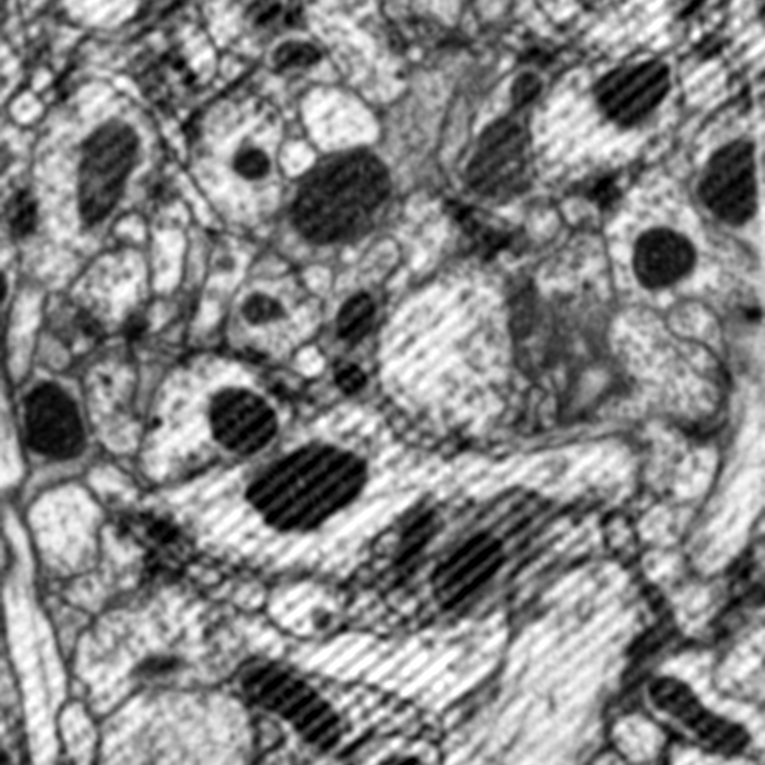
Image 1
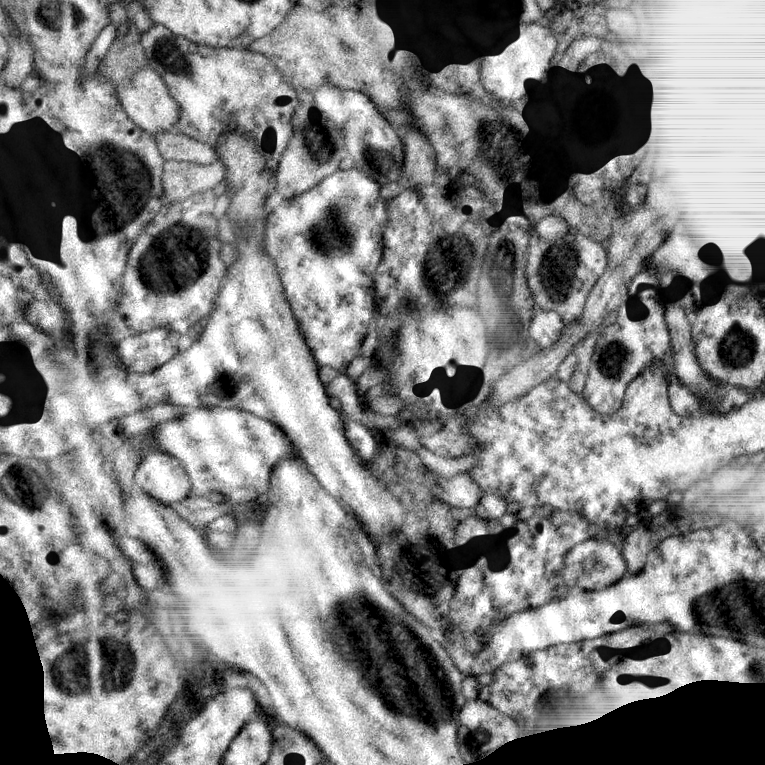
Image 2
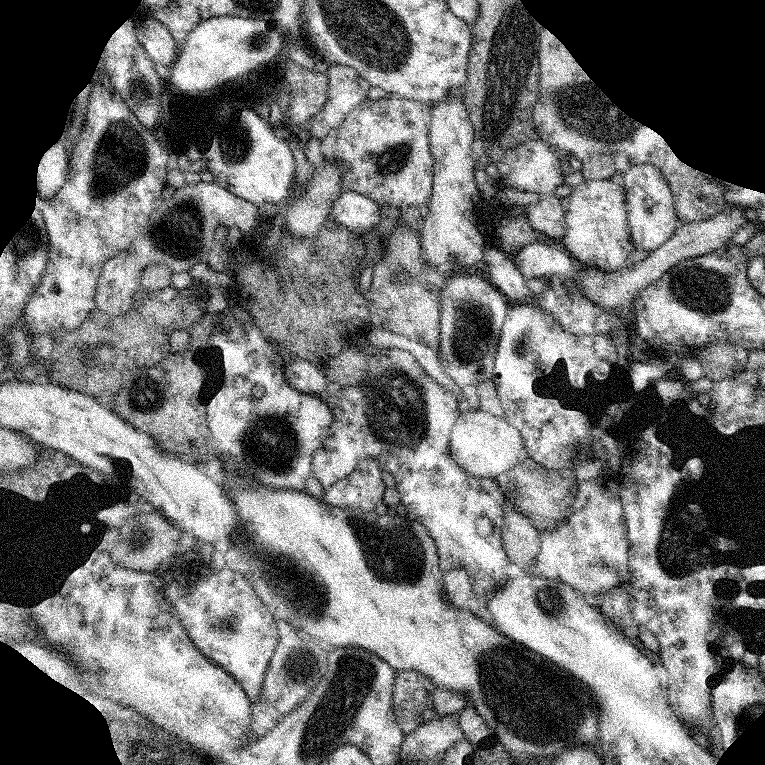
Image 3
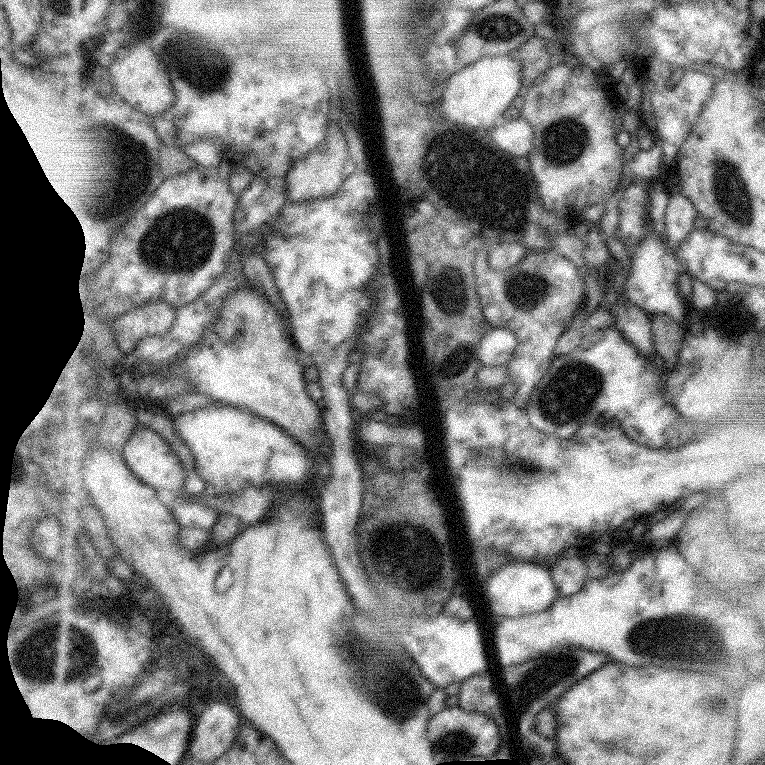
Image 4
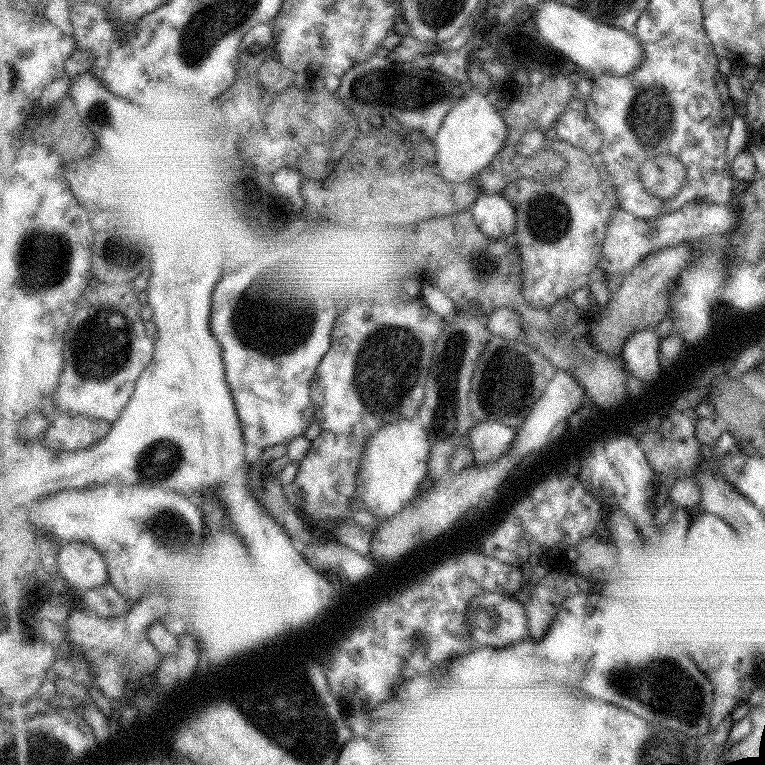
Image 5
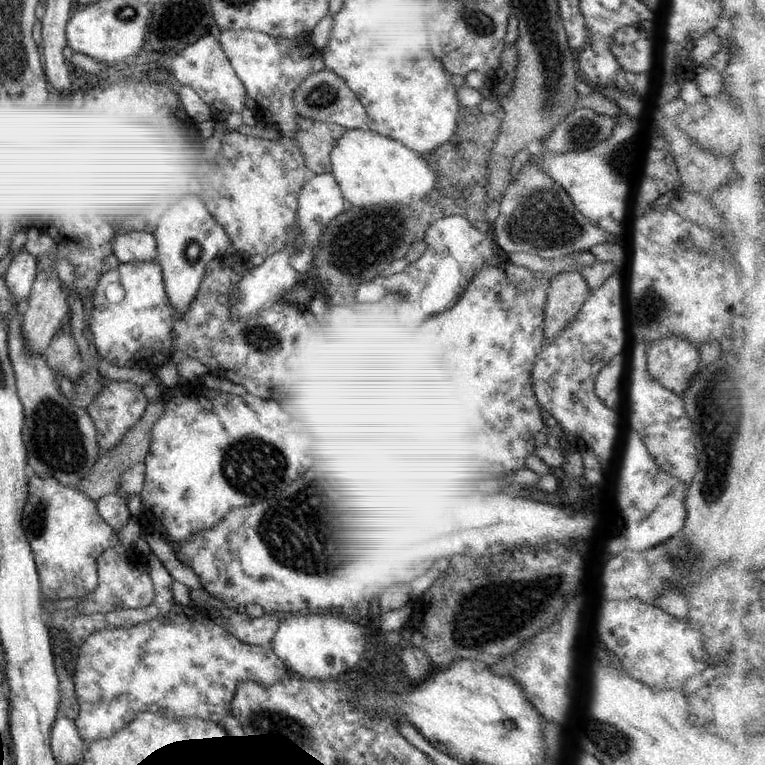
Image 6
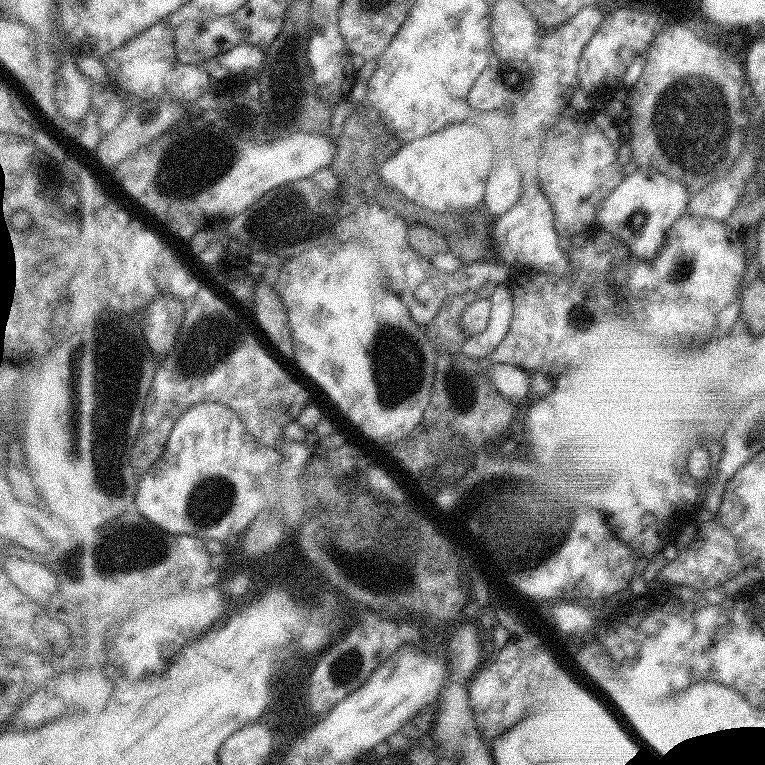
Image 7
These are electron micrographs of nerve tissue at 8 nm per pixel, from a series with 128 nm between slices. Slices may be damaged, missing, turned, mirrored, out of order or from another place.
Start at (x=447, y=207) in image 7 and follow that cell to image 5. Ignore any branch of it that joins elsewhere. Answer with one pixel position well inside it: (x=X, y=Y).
(x=475, y=132)

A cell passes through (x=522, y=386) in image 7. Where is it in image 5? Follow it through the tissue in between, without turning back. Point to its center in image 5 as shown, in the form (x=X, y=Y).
(x=490, y=440)

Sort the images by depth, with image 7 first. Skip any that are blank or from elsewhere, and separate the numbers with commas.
7, 6, 1, 4, 2, 5, 3

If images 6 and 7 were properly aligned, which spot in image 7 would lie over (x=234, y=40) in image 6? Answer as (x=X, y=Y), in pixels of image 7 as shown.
(x=593, y=16)

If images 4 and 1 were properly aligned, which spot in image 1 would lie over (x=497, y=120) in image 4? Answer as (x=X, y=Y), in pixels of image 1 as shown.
(x=307, y=140)

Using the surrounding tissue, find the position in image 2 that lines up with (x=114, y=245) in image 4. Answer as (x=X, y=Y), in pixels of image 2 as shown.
(x=115, y=259)

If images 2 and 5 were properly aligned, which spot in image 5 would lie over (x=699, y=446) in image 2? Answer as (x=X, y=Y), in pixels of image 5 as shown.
(x=593, y=501)

